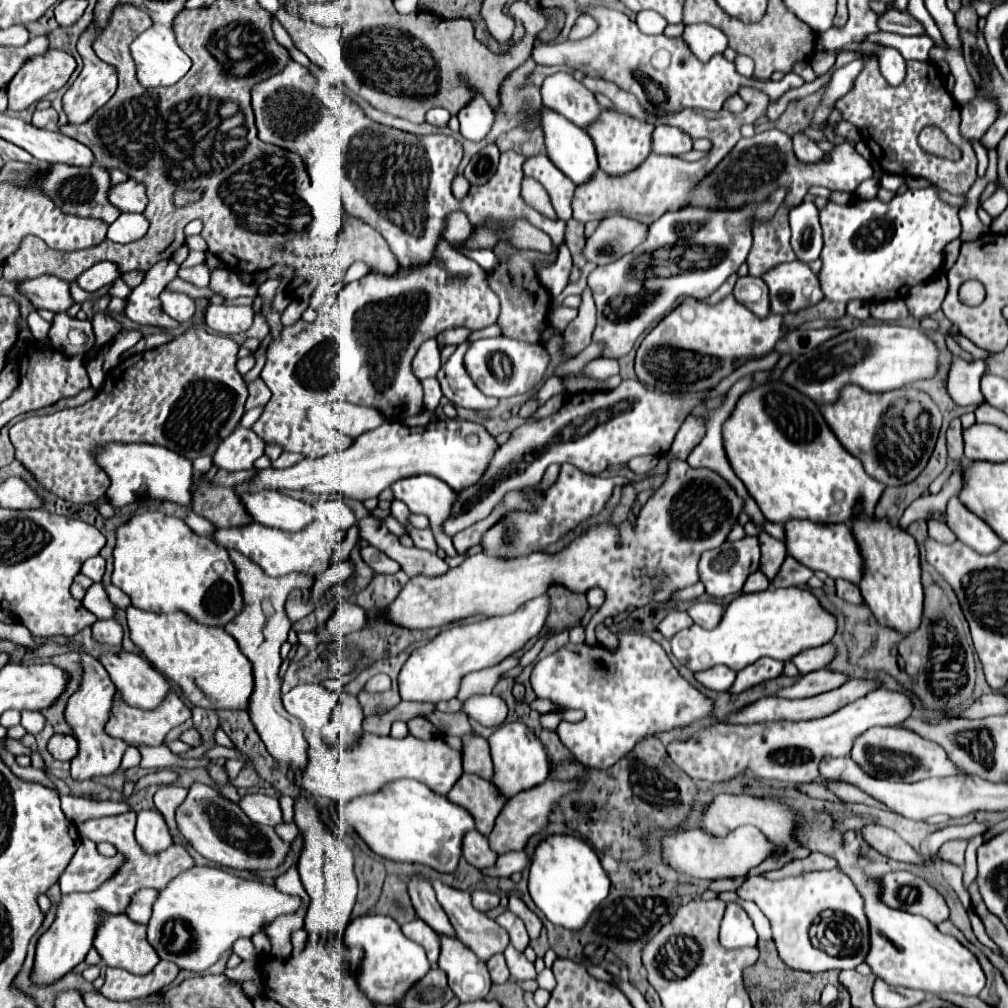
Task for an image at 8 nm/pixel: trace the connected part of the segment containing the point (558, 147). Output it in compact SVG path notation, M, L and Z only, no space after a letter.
M543 108L543 132L545 132L545 146L547 146L547 154L551 162L561 172L565 172L565 176L569 176L575 186L587 184L599 170L597 152L595 152L591 136L585 130L581 130L577 124L563 120L563 116L559 116L557 112L551 112L549 108Z

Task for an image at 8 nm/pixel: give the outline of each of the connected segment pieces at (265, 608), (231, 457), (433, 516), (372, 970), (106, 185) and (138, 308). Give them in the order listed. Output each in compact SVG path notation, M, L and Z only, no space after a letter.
M229 550L231 560L235 562L235 566L239 566L239 582L243 588L243 600L245 600L245 608L243 612L237 616L237 620L231 620L231 624L227 624L225 632L229 632L237 644L241 646L241 652L251 660L253 664L253 678L255 678L255 688L253 694L249 698L249 716L251 722L255 724L261 740L265 742L267 750L271 752L271 756L281 764L281 768L287 772L287 776L295 776L299 772L299 768L303 768L307 764L309 758L309 750L307 750L307 740L303 734L303 726L301 722L291 716L283 704L281 704L281 682L279 682L279 666L281 666L281 656L279 656L279 648L281 644L287 640L287 632L291 628L291 622L285 614L285 600L289 596L291 590L295 588L311 588L313 580L307 580L307 576L281 576L281 578L269 578L263 576L263 572L257 568L257 564L253 564L249 558L245 558L243 554Z
M237 428L223 444L219 444L217 452L213 454L213 464L217 468L237 472L237 470L251 470L255 460L263 456L265 442L255 436L253 430Z
M421 474L393 482L391 490L393 496L405 502L413 514L425 514L429 518L437 546L443 548L447 556L459 556L451 538L439 530L441 522L449 516L451 504L455 500L455 490L451 486L447 486L439 478Z
M365 914L355 920L351 920L347 932L345 932L345 946L347 948L361 948L363 960L357 964L355 980L361 992L367 994L369 1000L379 1004L397 1004L399 996L407 992L407 988L425 976L429 970L427 956L419 944L403 936L401 926L391 918L383 914Z
M53 164L51 172L43 180L43 190L55 200L55 204L67 212L67 214L77 214L77 216L91 216L91 218L101 218L105 222L115 222L119 218L119 210L109 202L107 192L111 188L109 172L103 170L101 166L91 166L91 168L75 168L75 166L65 166L65 164Z
M162 260L153 265L145 274L143 282L133 288L127 298L125 316L141 326L159 326L165 330L179 328L179 322L167 316L161 308L159 294L177 276L178 265L172 260Z

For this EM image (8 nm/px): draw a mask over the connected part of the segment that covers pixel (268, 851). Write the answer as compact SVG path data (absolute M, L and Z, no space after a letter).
M193 782L189 786L187 798L175 810L175 822L181 836L201 856L205 856L207 860L219 866L229 866L239 870L277 868L289 852L289 844L279 840L279 836L275 836L275 830L271 826L249 822L245 812L241 812L241 808L235 802L227 800L215 788L201 782Z

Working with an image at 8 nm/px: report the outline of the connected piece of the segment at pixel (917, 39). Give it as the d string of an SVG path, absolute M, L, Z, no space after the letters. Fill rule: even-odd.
M879 31L869 34L865 40L891 46L899 50L905 60L928 60L928 52L935 43L928 35L902 36L895 33Z

